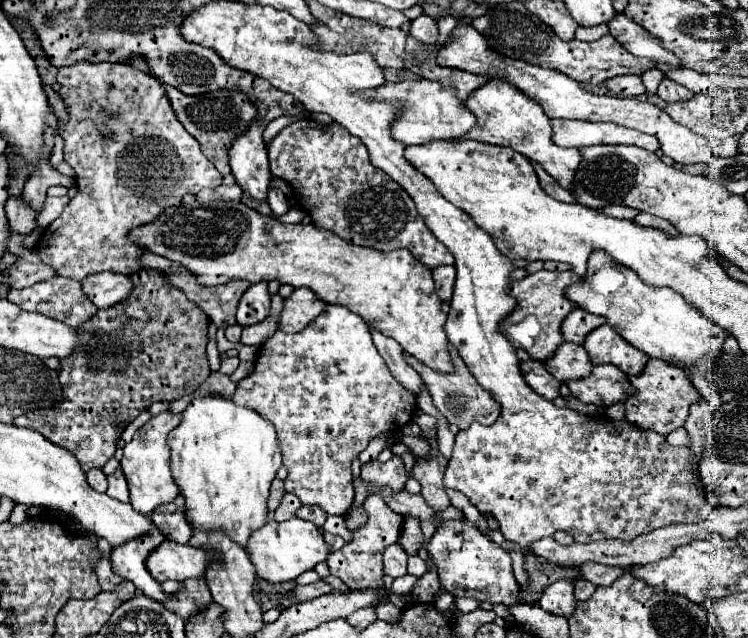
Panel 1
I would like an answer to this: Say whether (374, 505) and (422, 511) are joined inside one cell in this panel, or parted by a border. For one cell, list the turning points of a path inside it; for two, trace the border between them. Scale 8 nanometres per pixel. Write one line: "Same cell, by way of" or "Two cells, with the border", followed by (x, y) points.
Two cells, with the border (379, 491), (386, 504), (395, 513), (402, 515), (404, 519)

